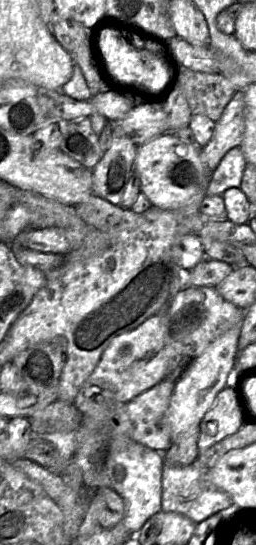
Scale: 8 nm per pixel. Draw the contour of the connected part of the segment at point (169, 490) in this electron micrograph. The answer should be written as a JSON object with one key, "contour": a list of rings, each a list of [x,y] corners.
{"contour":[[[164,458],[161,488],[162,511],[182,514],[197,524],[215,513],[234,508],[231,497],[208,479],[208,470],[200,468],[196,461],[189,466],[172,466],[166,464]]]}

